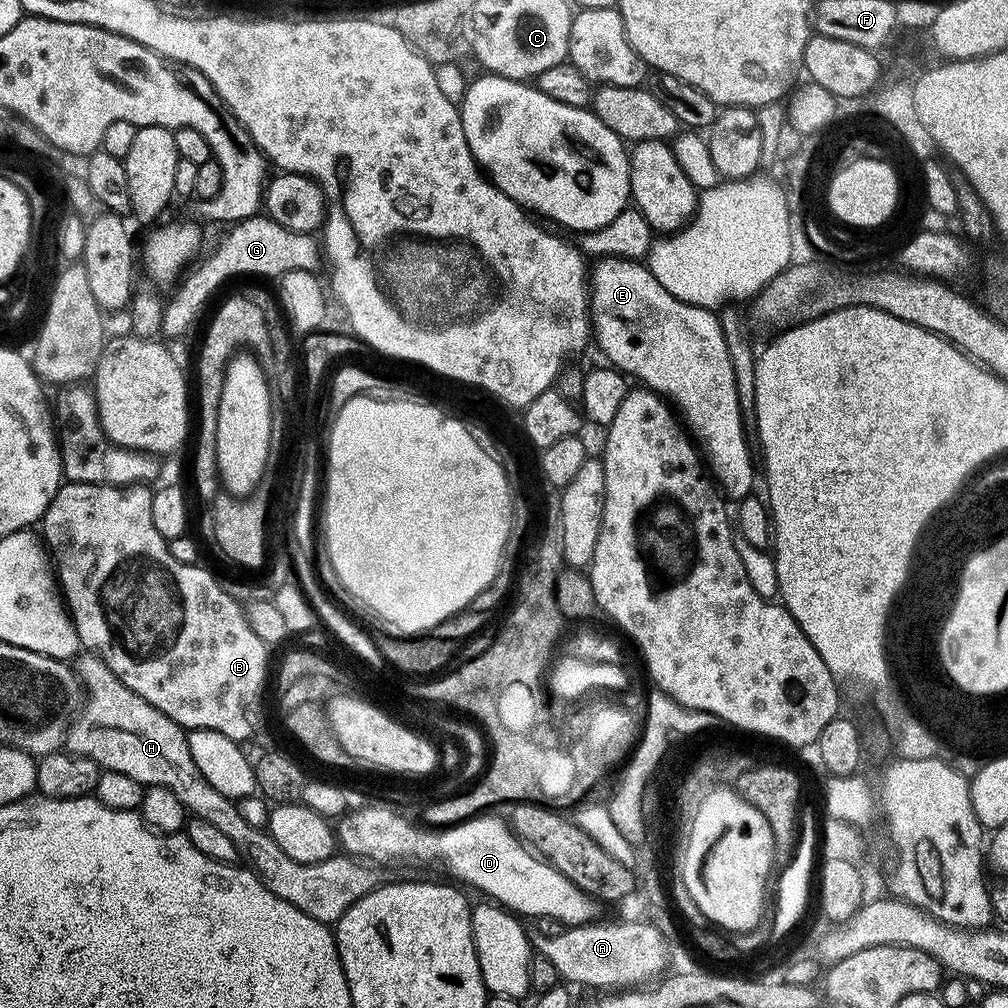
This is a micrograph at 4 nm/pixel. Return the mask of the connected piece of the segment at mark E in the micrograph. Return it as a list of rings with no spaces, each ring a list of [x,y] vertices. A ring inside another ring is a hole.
[[[606,256],[594,264],[590,268],[590,319],[595,343],[600,343],[608,359],[605,361],[633,381],[640,380],[636,382],[647,386],[679,413],[719,491],[729,501],[739,502],[753,495],[752,483],[758,468],[752,465],[744,433],[746,416],[740,408],[717,313],[674,297],[658,282],[647,263],[639,259]]]

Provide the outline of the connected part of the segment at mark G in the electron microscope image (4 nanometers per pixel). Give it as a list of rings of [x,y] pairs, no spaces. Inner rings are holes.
[[[266,214],[239,220],[225,232],[228,233],[183,273],[182,279],[175,285],[176,293],[167,297],[162,314],[162,333],[165,337],[186,335],[196,315],[203,310],[204,303],[235,276],[279,278],[287,272],[312,272],[315,264],[322,260],[322,244],[313,233],[286,230],[286,226],[278,226],[278,222]]]

